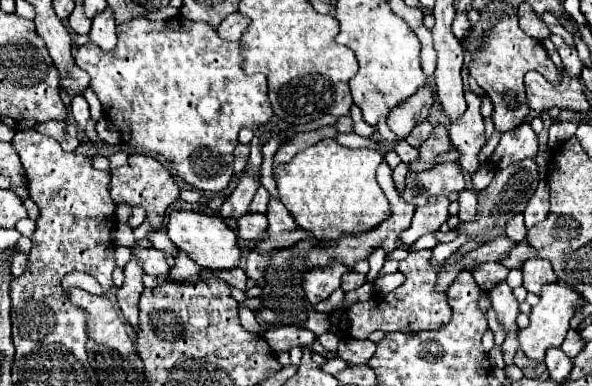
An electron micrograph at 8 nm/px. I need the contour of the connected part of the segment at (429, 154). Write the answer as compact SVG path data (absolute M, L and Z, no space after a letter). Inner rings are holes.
M437 125L431 133L431 137L419 147L419 159L409 163L409 171L429 171L437 165L437 157L447 153L451 149L451 141L449 141L449 131L445 129L445 125Z

